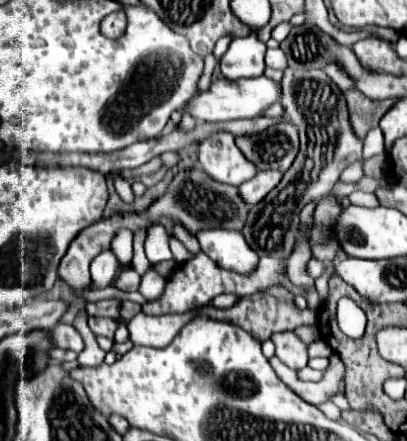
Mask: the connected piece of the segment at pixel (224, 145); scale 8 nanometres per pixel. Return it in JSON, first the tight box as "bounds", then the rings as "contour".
{"bounds":[199,132,257,186],"contour":[[[227,132],[211,134],[211,138],[199,146],[199,166],[203,166],[203,172],[215,178],[215,182],[229,186],[239,186],[257,174],[255,166],[245,160],[233,136]]]}

